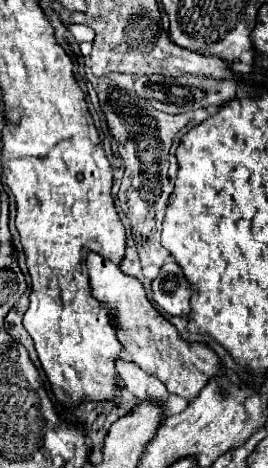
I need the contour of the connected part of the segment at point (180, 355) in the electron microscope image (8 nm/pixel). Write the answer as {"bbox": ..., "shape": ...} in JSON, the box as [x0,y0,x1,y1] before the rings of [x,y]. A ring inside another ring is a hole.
{"bbox":[86,252,222,400],"shape":[[[88,252],[86,266],[90,274],[92,296],[112,310],[112,322],[118,332],[118,340],[130,362],[138,364],[144,372],[158,376],[166,384],[168,392],[188,400],[196,398],[208,380],[222,374],[222,364],[216,352],[208,344],[182,340],[174,324],[170,324],[146,298],[146,290],[136,276],[124,274],[116,262],[96,252]]]}

